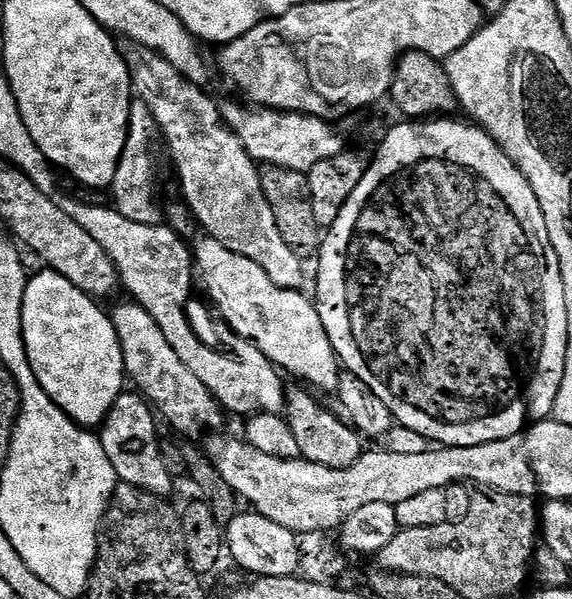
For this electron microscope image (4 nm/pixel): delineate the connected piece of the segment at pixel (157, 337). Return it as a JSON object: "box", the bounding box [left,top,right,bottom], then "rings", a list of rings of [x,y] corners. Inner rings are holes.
{"box":[110,300,226,434],"rings":[[[125,300],[110,310],[110,317],[114,324],[114,332],[118,332],[118,344],[122,344],[125,375],[130,379],[131,385],[133,382],[136,385],[133,387],[155,407],[159,417],[163,421],[165,418],[180,434],[192,434],[195,432],[196,426],[220,428],[224,418],[226,419],[225,411],[213,398],[211,392],[206,388],[206,384],[202,384],[202,380],[198,380],[198,376],[194,376],[194,372],[190,372],[190,368],[186,368],[186,364],[182,364],[182,360],[178,360],[178,352],[174,352],[174,348],[170,348],[166,336],[162,336],[162,328],[158,328],[158,324],[154,324],[154,316],[150,316],[150,312],[146,312],[146,308],[142,308],[136,302]]]}

